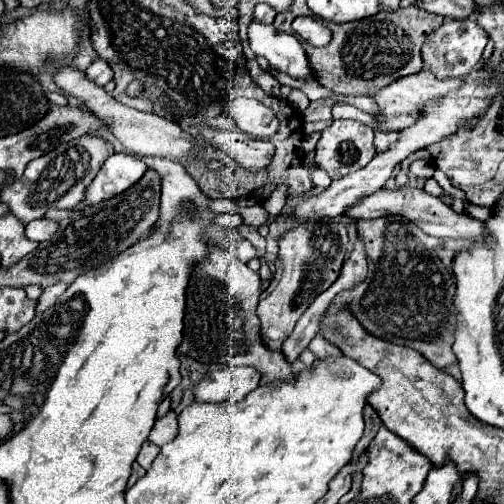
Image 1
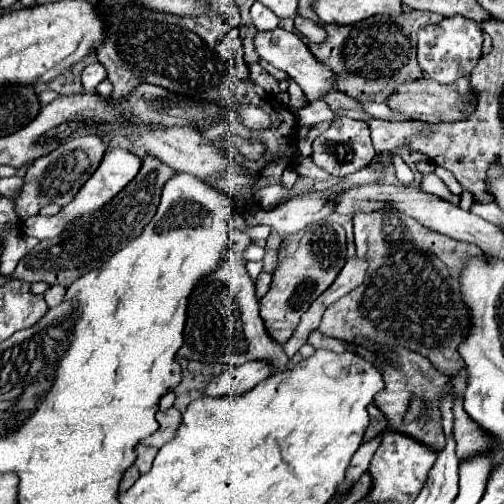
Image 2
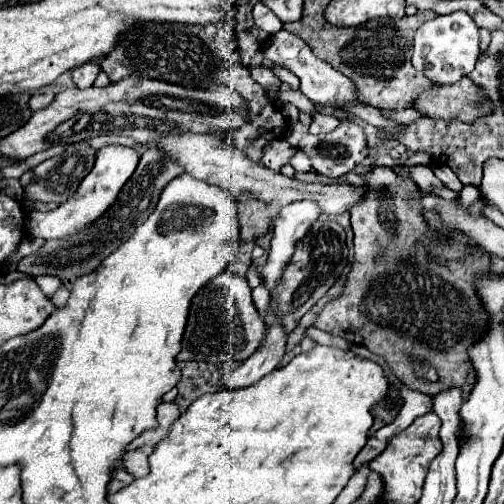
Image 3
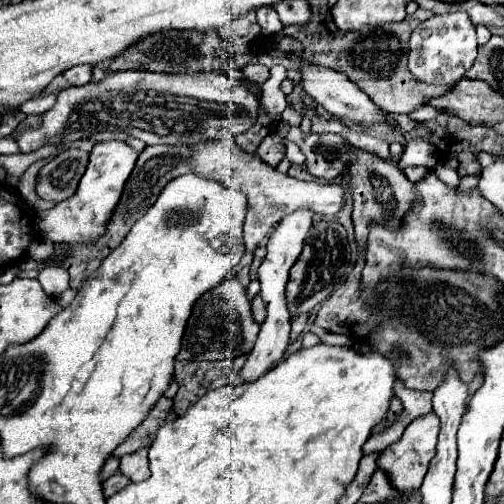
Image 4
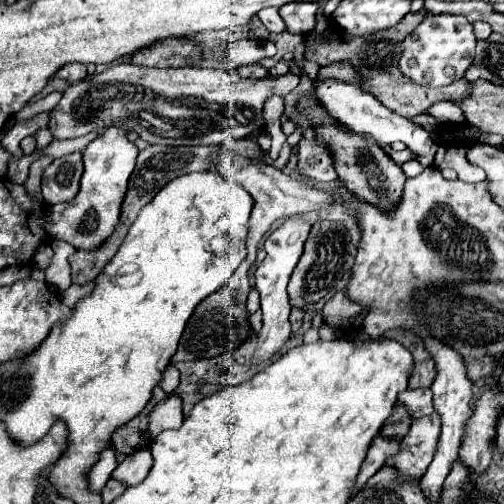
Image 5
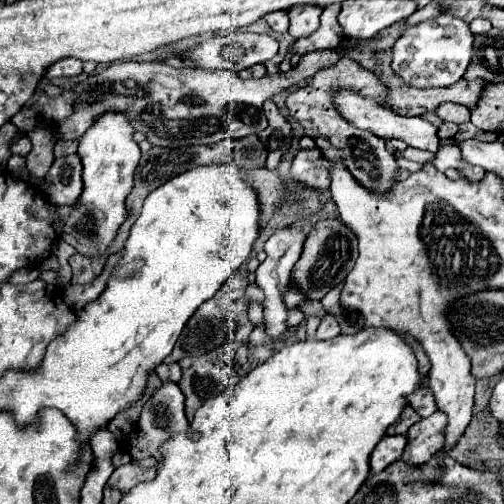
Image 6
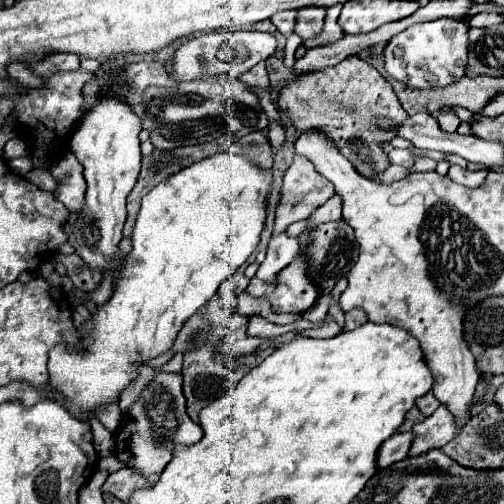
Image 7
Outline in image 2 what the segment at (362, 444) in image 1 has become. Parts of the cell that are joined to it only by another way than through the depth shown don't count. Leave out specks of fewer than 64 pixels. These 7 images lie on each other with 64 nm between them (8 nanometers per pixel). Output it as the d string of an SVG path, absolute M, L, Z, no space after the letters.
M370 404L370 406L368 406L368 416L370 416L370 424L368 424L366 432L364 432L364 442L368 442L368 440L376 438L376 436L378 436L378 434L388 426L388 422L386 422L384 414L382 414L374 404Z

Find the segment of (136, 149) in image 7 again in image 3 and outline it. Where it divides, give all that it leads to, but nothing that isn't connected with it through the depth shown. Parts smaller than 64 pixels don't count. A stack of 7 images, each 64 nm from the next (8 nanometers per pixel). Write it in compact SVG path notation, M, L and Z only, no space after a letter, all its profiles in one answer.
M104 146L104 148L100 148L92 172L78 186L78 190L74 192L74 196L70 200L66 200L64 204L60 204L52 212L38 212L38 210L34 210L34 212L28 214L28 232L32 236L36 236L36 238L48 240L48 238L72 236L72 232L84 230L92 220L102 216L102 212L106 212L106 208L112 206L112 202L116 200L118 192L122 190L126 180L136 170L138 158L140 158L138 152L134 148L128 148L128 146Z

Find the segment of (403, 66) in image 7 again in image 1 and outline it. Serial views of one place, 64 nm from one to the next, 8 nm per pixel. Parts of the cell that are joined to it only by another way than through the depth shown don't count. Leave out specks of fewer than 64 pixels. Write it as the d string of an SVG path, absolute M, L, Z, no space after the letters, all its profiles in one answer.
M466 18L466 20L444 20L444 24L434 30L428 38L426 44L422 48L422 58L424 58L424 66L436 74L436 78L444 80L444 78L464 78L472 68L478 66L480 58L482 58L482 50L488 42L488 34L482 26L476 24L474 18Z

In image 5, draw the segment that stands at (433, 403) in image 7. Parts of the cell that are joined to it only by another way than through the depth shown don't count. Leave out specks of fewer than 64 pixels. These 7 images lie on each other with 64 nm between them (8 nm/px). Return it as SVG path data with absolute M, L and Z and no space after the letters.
M404 390L398 394L398 400L408 408L410 418L420 418L434 412L432 390Z

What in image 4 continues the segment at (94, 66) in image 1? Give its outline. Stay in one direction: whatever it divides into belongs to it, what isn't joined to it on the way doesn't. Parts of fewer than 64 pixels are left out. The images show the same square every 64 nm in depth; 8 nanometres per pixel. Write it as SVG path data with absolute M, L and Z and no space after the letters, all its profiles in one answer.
M84 64L84 66L74 66L74 68L70 68L68 72L64 72L62 76L64 76L72 86L84 86L84 84L88 84L90 78L92 78L92 68L90 68L88 64Z

